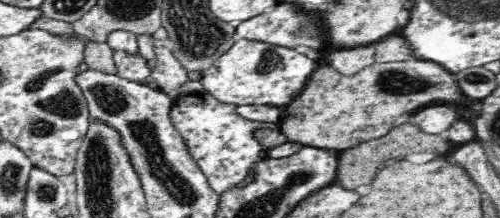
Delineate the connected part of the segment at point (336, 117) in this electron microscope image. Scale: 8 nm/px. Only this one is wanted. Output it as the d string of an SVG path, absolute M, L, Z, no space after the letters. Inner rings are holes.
M417 59L417 61L393 61L393 63L373 63L373 65L369 65L369 67L365 67L365 69L361 69L359 73L355 73L355 77L351 75L351 77L345 77L345 75L339 75L339 73L335 73L335 69L333 67L329 67L329 65L323 65L323 67L319 67L315 73L313 73L313 77L307 80L305 83L305 91L300 91L299 95L296 95L293 98L293 101L290 104L287 104L282 108L283 118L279 120L279 123L276 125L278 129L281 130L283 135L287 136L288 141L295 142L298 144L302 144L303 146L317 146L317 149L349 149L349 147L355 147L355 145L359 145L359 143L363 143L363 141L369 141L369 139L377 139L377 137L383 137L383 135L387 135L391 129L393 129L393 123L395 123L395 119L399 117L399 115L403 115L403 113L407 113L407 111L411 111L414 113L413 109L423 109L423 107L428 107L429 105L437 104L437 101L441 103L445 103L446 105L453 105L451 101L457 101L457 104L461 103L462 105L470 104L470 100L464 95L461 91L461 88L458 86L457 80L453 79L455 75L452 72L449 72L444 67L441 67L438 63L434 61L423 61Z

